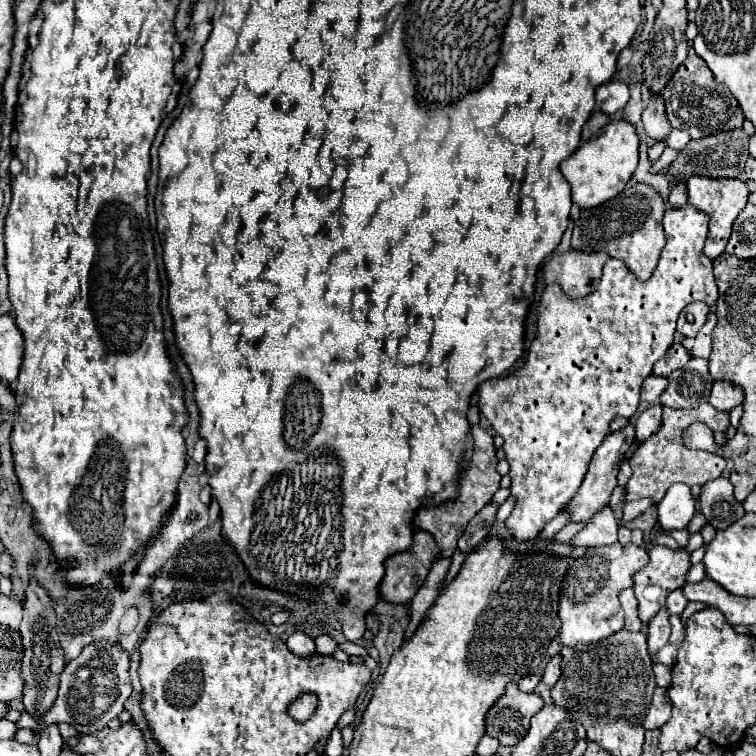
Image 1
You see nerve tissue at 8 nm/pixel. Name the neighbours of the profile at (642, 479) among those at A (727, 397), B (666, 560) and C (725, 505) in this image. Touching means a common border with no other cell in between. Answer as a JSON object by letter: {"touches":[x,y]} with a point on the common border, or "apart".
{"A":{"touches":[717,408]},"B":"apart","C":{"touches":[713,479]}}

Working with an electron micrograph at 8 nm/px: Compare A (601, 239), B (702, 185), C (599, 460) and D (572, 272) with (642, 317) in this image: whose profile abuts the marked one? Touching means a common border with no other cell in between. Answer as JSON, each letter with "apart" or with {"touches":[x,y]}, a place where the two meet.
{"A":{"touches":[659,257]},"B":{"touches":[707,231]},"C":{"touches":[585,473]},"D":{"touches":[586,294]}}

